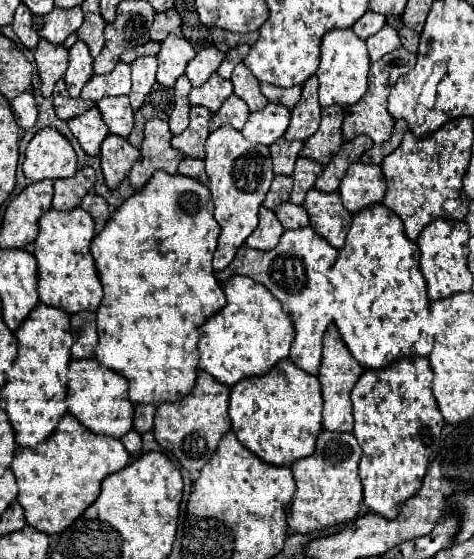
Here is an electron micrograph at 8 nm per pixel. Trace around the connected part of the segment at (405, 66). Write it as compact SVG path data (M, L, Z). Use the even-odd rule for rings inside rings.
M398 48L396 52L390 52L386 56L382 56L378 62L374 62L370 66L370 74L368 74L368 92L364 94L364 98L360 102L356 102L354 106L350 106L348 110L344 110L344 124L342 124L342 134L346 140L352 140L360 134L370 136L374 142L386 142L392 134L394 128L394 118L388 114L386 110L386 98L392 90L392 86L396 84L396 80L404 74L408 74L416 64L416 54Z

